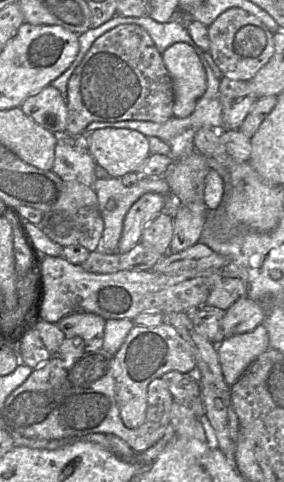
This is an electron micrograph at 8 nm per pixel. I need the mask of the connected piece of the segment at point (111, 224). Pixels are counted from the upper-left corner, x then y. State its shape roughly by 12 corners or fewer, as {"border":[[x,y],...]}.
{"border":[[165,175],[125,186],[116,177],[97,179],[104,222],[101,250],[117,252],[125,216],[146,193],[165,196],[174,218],[181,205]]}

